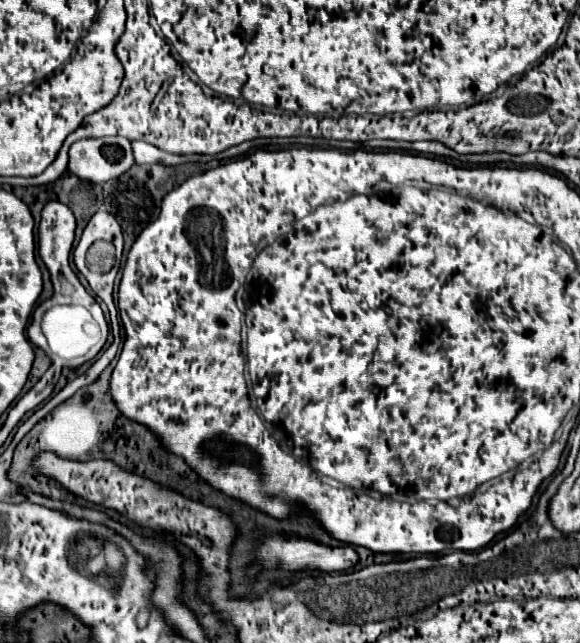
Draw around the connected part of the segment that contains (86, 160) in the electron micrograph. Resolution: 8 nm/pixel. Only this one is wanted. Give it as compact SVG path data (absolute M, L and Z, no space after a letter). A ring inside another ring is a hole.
M122 136L78 140L68 150L68 170L92 184L118 178L134 164L130 140Z

